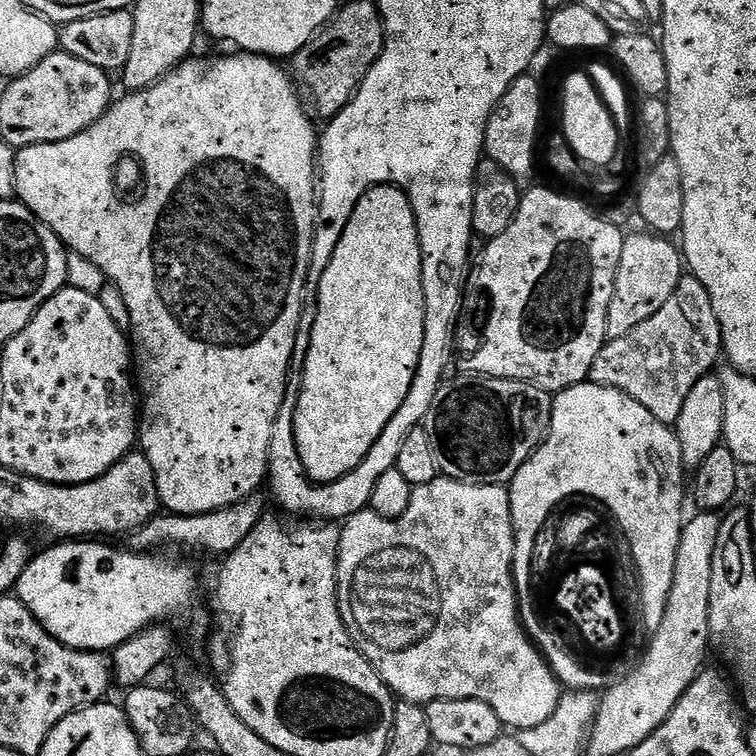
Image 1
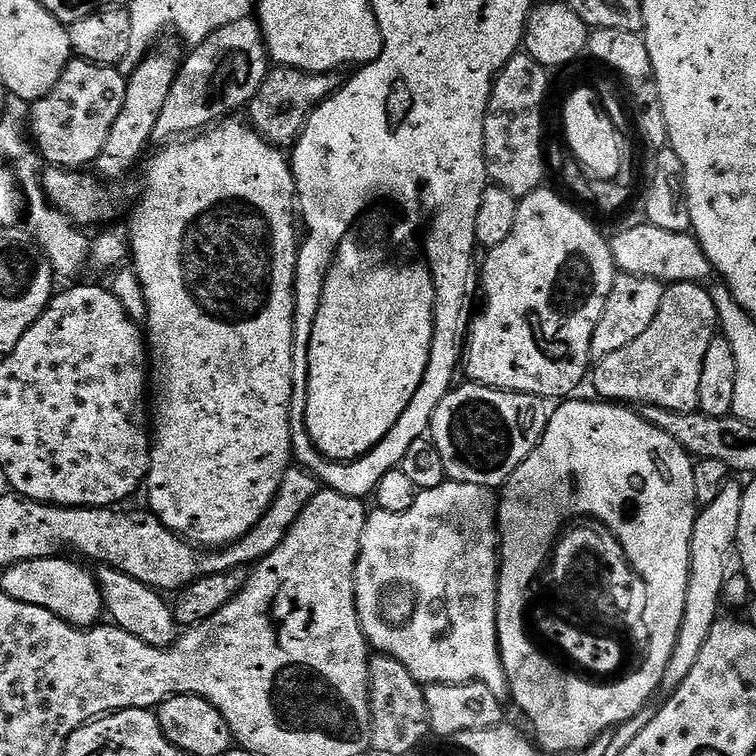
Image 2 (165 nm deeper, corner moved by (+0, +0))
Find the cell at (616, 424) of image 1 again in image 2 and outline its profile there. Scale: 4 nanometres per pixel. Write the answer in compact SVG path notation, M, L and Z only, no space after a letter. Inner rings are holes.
M568 398L563 402L557 403L560 405L554 408L554 411L549 415L548 425L538 442L538 446L529 454L526 462L522 462L522 466L518 466L518 470L514 470L514 474L510 474L510 478L504 483L504 487L498 496L500 585L496 587L496 629L498 630L498 642L500 643L500 657L502 658L504 673L508 679L508 690L511 699L516 699L517 706L524 711L525 718L532 723L532 728L536 731L536 736L534 735L535 743L545 753L579 753L581 749L591 746L597 737L604 732L616 730L619 724L624 724L627 720L634 719L647 706L648 699L656 691L661 691L664 675L670 666L670 658L674 654L676 643L680 637L682 618L686 612L686 586L690 578L690 542L694 534L694 522L696 521L696 513L698 511L698 505L694 498L693 457L689 456L688 451L682 446L678 446L678 442L674 442L674 438L670 438L670 434L666 434L662 430L658 430L650 422L646 422L639 411L633 410L631 407L619 402L601 402L596 398L591 398L592 400L576 399ZM572 512L592 512L596 516L608 520L608 524L612 524L612 528L616 528L620 540L624 540L624 548L628 548L628 556L632 556L632 564L636 564L636 568L640 568L640 572L644 572L644 580L648 580L648 588L650 589L648 592L648 621L644 624L648 628L652 628L652 653L645 660L641 660L639 670L632 672L630 678L626 678L626 682L618 685L617 688L607 688L607 690L592 688L585 684L575 684L569 680L562 679L561 676L554 675L552 668L548 668L548 664L544 664L544 660L540 660L540 656L536 656L536 652L532 652L532 648L528 648L528 643L524 641L524 636L520 633L520 608L524 608L524 584L528 584L528 580L532 580L532 572L536 572L536 564L540 564L540 560L544 556L544 548L548 548L548 540L552 540L552 532L556 532L556 524L560 524L560 520L564 520L564 516L572 516Z

